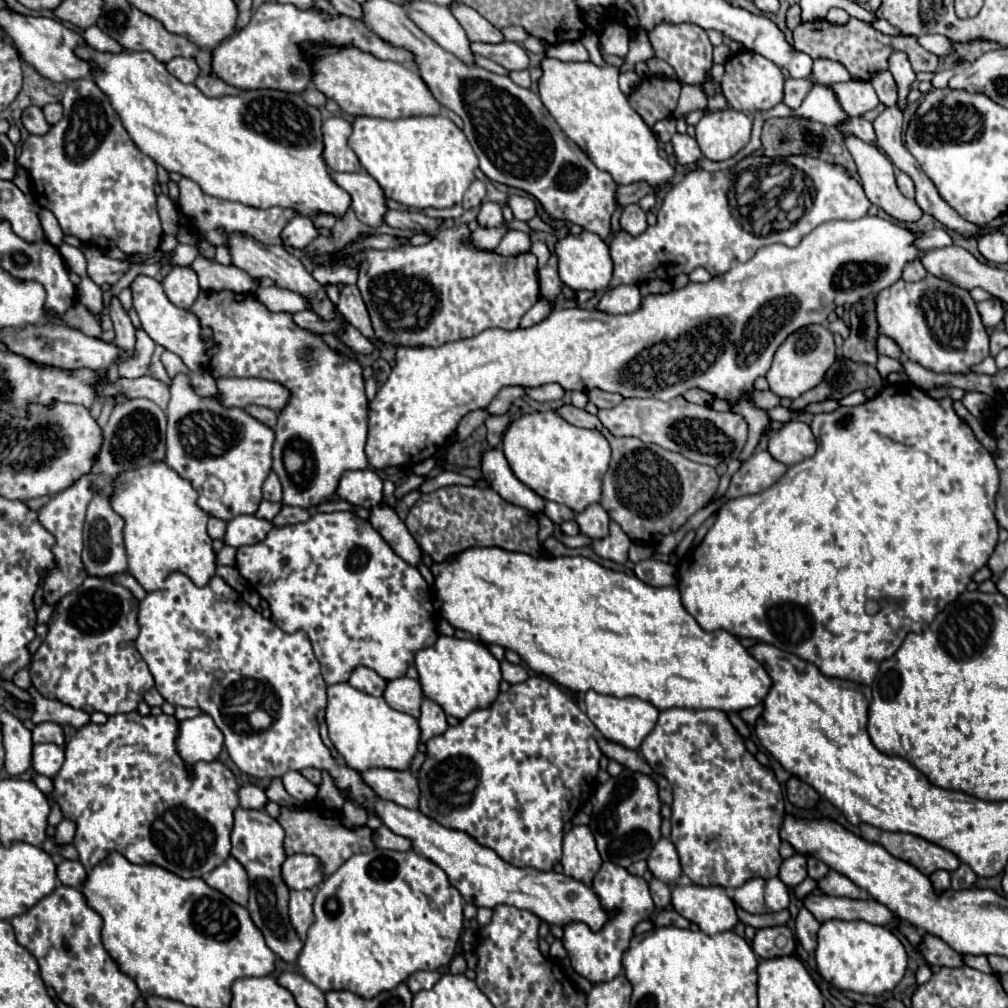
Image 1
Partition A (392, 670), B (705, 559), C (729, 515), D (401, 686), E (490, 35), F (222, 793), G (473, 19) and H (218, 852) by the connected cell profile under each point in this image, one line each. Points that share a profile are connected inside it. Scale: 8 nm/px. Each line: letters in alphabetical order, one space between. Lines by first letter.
A
B C
D
E G
F H

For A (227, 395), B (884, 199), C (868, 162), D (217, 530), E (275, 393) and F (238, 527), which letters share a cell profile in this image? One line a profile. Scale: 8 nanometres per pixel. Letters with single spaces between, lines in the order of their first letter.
A E
B C
D
F

